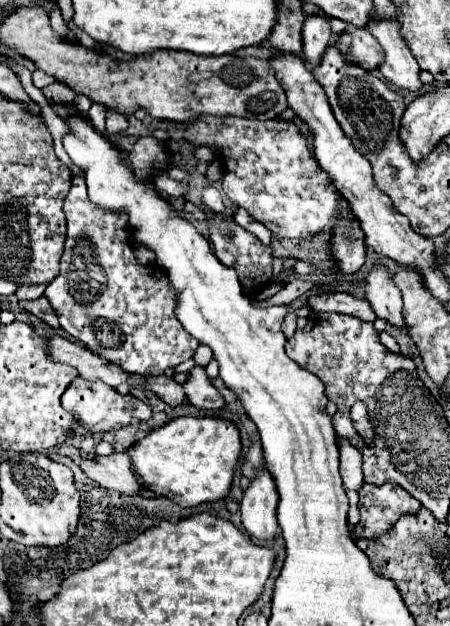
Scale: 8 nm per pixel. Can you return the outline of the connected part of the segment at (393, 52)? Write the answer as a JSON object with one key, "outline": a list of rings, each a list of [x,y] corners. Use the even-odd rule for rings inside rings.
{"outline":[[[381,19],[371,23],[371,35],[385,49],[385,61],[381,65],[381,75],[399,91],[423,93],[425,87],[419,79],[419,63],[407,49],[407,43],[399,35],[399,23],[393,19]]]}

